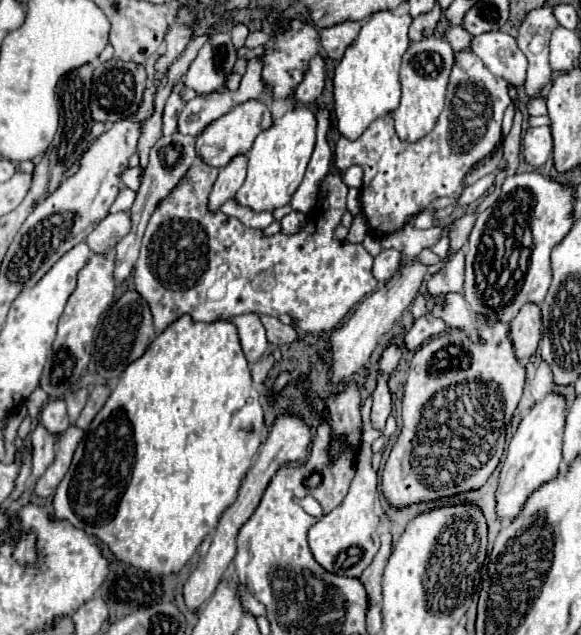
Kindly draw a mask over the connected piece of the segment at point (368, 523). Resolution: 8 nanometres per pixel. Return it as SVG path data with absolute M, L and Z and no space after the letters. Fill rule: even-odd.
M368 397L361 405L361 415L363 421L362 448L358 454L358 464L356 464L356 476L352 480L352 486L346 494L346 498L342 500L342 504L338 508L334 508L330 514L322 516L318 520L318 524L314 524L308 532L308 544L310 544L310 552L314 556L314 560L328 572L338 574L338 576L348 576L348 578L360 578L360 574L366 570L366 566L372 562L372 558L376 556L378 548L374 546L374 538L372 532L378 526L378 516L374 510L374 502L376 502L376 472L372 470L370 458L370 444L382 435L380 430L373 428L370 415L373 404L372 397Z

